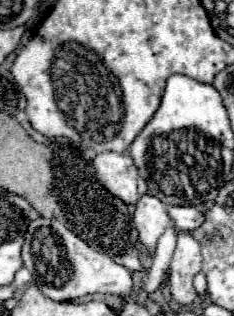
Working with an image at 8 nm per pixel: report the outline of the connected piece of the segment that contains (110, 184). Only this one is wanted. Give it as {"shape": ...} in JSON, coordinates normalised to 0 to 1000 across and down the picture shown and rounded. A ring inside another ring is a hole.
{"shape":[[[423,484],[397,503],[397,528],[432,585],[526,642],[577,642],[594,630],[585,528],[551,484]]]}

